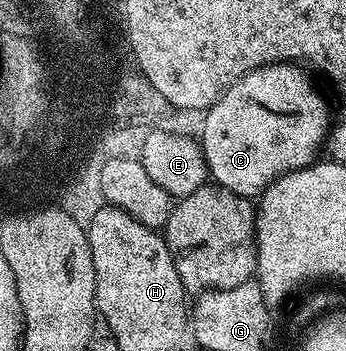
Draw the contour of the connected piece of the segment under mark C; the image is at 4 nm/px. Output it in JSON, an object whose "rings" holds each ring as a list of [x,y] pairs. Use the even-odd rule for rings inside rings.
{"rings":[[[262,64],[260,68],[255,68],[252,72],[245,73],[240,80],[234,80],[219,95],[218,102],[206,109],[205,115],[202,117],[204,120],[201,147],[203,150],[203,161],[206,162],[210,179],[214,183],[221,185],[225,190],[233,190],[233,194],[237,194],[238,196],[255,198],[263,193],[279,176],[285,175],[292,168],[303,168],[306,164],[312,163],[316,159],[315,151],[318,148],[320,151],[321,145],[324,143],[329,131],[329,119],[327,120],[327,104],[323,101],[322,94],[311,85],[311,80],[306,74],[308,75],[302,67],[295,64]]]}

